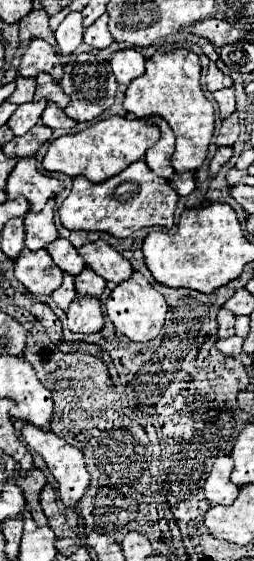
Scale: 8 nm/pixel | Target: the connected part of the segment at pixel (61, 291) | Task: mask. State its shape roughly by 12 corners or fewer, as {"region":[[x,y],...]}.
{"region":[[63,273],[63,283],[51,293],[59,309],[67,311],[77,295],[73,277]]}

